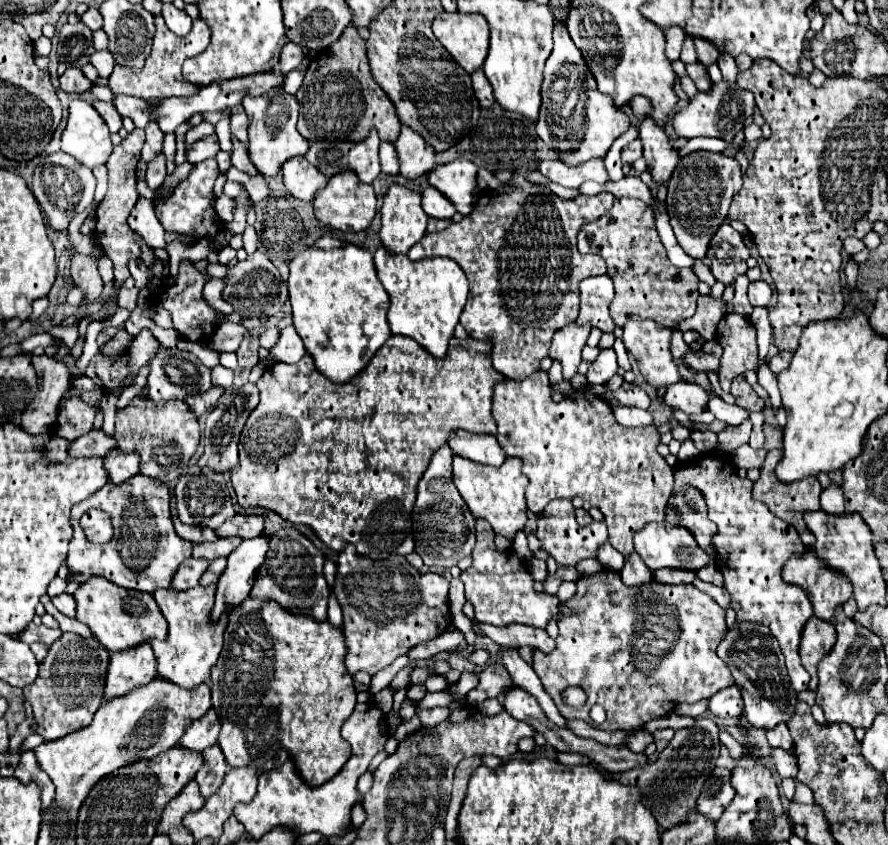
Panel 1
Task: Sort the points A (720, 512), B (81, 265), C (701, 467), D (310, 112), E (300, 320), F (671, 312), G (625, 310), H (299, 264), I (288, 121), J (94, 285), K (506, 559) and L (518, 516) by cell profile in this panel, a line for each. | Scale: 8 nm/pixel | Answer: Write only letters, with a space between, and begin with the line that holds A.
A C
B J
D
E H
F G
I
K
L

